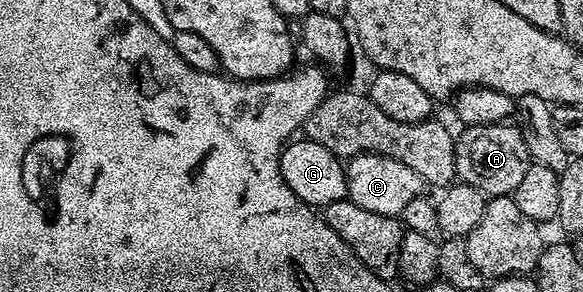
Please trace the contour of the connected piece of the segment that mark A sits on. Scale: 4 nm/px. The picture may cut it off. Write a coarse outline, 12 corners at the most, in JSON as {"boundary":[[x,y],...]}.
{"boundary":[[470,125],[456,176],[489,197],[517,189],[531,164],[520,128]]}

